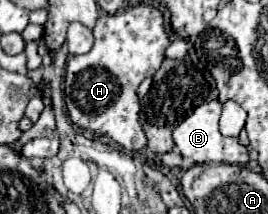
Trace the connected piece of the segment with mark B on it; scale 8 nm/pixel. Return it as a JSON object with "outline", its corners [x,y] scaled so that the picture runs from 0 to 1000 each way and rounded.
{"outline":[[[817,472],[765,481],[750,500],[735,500],[646,612],[646,659],[653,659],[683,743],[705,743],[713,762],[877,762],[877,771],[914,771],[929,752],[922,687],[907,687],[877,640],[840,650],[817,621],[817,528],[825,528],[825,481]]]}

